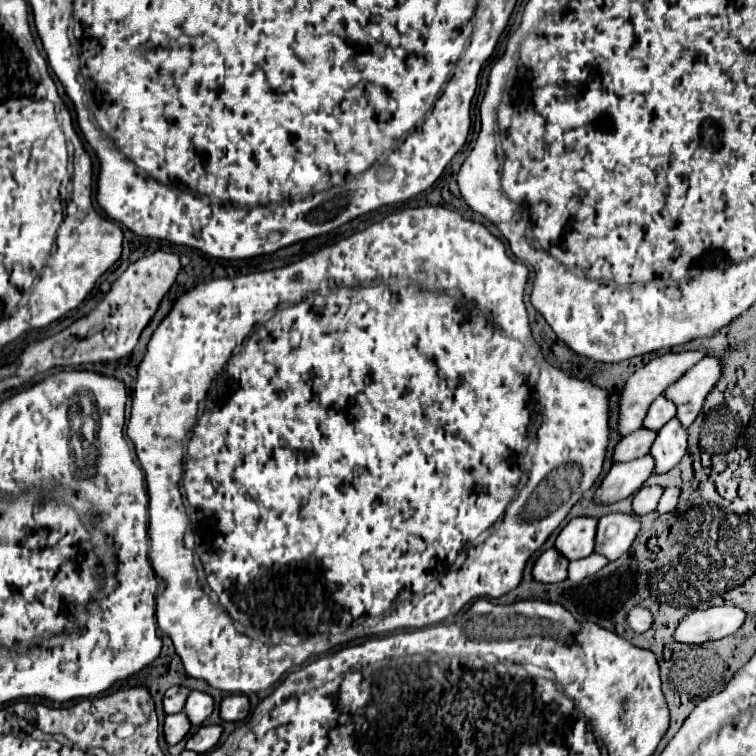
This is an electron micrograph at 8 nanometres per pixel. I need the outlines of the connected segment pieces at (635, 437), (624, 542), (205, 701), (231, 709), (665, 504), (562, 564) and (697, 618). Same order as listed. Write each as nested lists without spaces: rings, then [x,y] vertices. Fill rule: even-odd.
[[[638,429],[636,433],[630,433],[626,435],[614,449],[614,461],[620,463],[620,461],[632,461],[632,459],[638,459],[642,455],[646,455],[656,439],[656,431],[652,429]]]
[[[608,513],[598,523],[598,535],[596,535],[596,551],[604,553],[610,561],[622,557],[632,547],[634,539],[640,533],[640,519],[634,513]]]
[[[192,691],[188,695],[188,701],[186,701],[186,707],[184,707],[188,719],[192,725],[202,725],[214,711],[214,699],[208,695],[208,693],[202,693],[202,691]]]
[[[228,695],[220,703],[220,717],[224,721],[244,721],[250,715],[250,701],[246,695]]]
[[[666,487],[664,491],[664,497],[660,499],[660,505],[658,505],[658,513],[670,513],[676,509],[678,505],[678,499],[680,499],[680,487]]]
[[[548,549],[538,557],[532,575],[542,583],[558,583],[568,579],[568,563],[570,561],[562,557],[556,549]]]
[[[722,605],[716,609],[696,609],[684,617],[676,629],[676,641],[680,643],[706,643],[736,633],[746,621],[748,613],[740,607]]]

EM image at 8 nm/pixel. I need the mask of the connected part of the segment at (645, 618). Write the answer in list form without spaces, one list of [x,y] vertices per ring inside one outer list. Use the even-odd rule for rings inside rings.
[[[636,607],[632,609],[632,613],[628,613],[628,623],[630,627],[636,631],[636,633],[644,633],[652,627],[652,613],[648,609],[642,609],[642,607]]]

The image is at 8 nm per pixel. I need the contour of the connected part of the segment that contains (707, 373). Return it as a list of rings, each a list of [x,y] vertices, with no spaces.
[[[704,357],[698,365],[694,365],[694,369],[684,373],[684,377],[680,377],[680,381],[672,383],[664,391],[664,395],[676,403],[676,407],[678,407],[676,417],[680,417],[680,423],[684,427],[690,427],[692,421],[698,417],[706,395],[720,381],[722,371],[724,371],[722,359]]]

